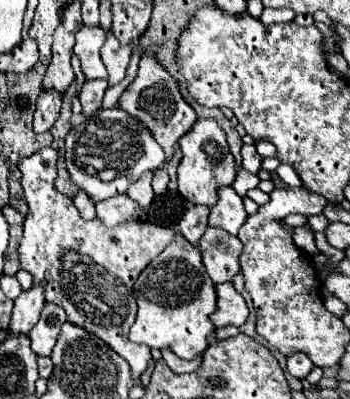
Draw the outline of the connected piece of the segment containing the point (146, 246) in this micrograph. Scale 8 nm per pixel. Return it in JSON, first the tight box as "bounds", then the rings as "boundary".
{"bounds":[18,149,174,381],"boundary":[[[42,149],[20,161],[22,187],[28,201],[24,237],[18,249],[20,269],[32,273],[36,283],[44,279],[46,299],[66,309],[70,323],[98,335],[120,357],[124,357],[138,381],[140,373],[148,367],[150,347],[130,343],[128,339],[130,327],[136,319],[134,283],[144,267],[174,239],[174,231],[140,221],[112,229],[104,227],[98,219],[84,221],[78,215],[74,201],[54,189],[56,159],[58,153],[54,149]]]}

